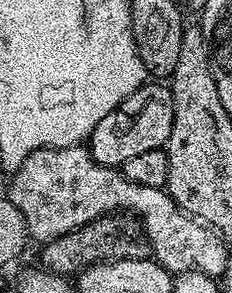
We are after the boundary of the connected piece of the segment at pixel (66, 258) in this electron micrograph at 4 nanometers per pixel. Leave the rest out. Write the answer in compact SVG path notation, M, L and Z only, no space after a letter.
M128 213L103 215L101 219L90 221L62 237L50 240L48 243L43 244L39 250L39 266L43 270L52 271L56 275L65 277L79 276L80 272L87 269L87 267L93 267L95 263L111 263L114 259L147 259L152 255L152 246L148 244L148 238L144 232L144 227L140 224L140 220Z

